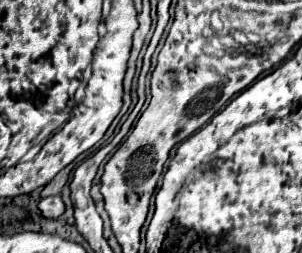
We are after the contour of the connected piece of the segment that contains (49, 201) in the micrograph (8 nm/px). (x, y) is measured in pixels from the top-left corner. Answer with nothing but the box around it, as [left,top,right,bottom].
[38,196,64,218]

